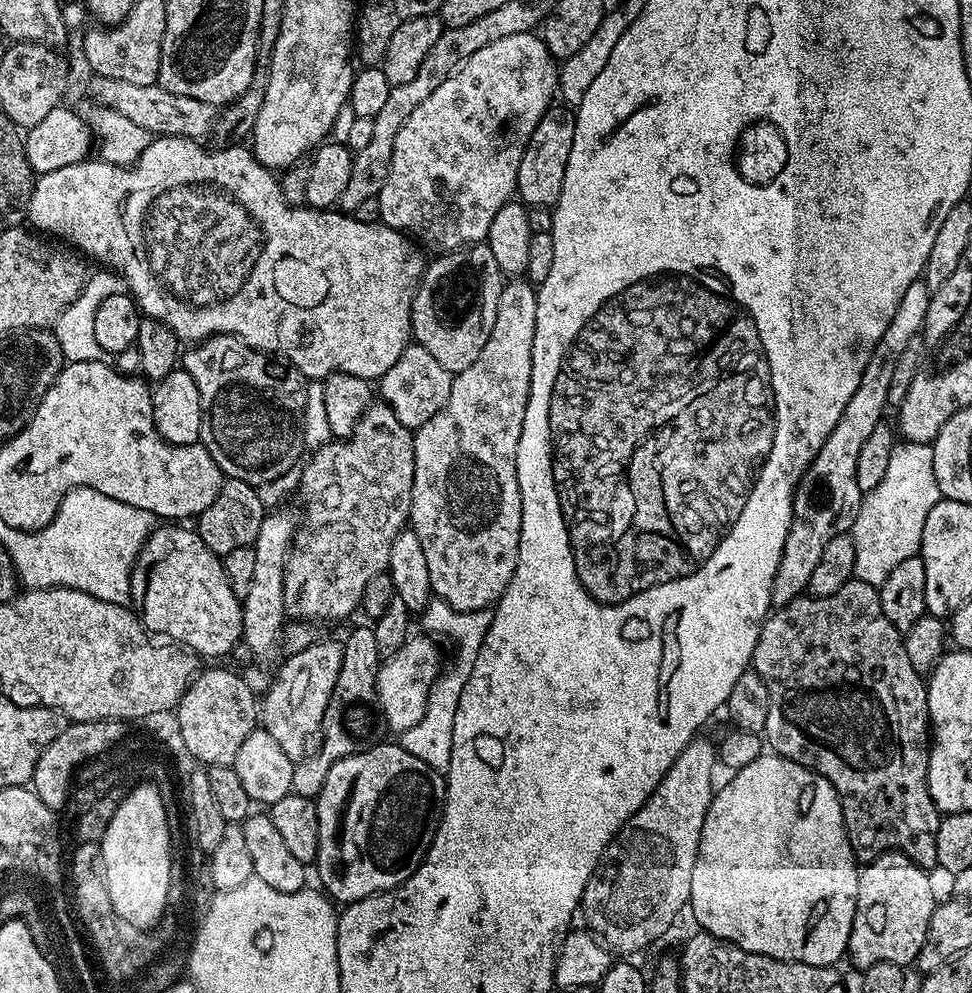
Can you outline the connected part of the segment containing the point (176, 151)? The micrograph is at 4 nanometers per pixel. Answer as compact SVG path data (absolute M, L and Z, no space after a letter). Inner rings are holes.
M157 136L146 146L145 152L131 167L108 164L99 158L87 158L77 164L37 175L28 203L27 223L49 237L59 238L77 253L85 257L93 256L100 263L97 265L115 270L123 276L127 291L134 297L141 313L164 324L180 342L186 342L186 340L203 342L217 334L234 336L257 352L276 354L272 352L280 351L285 356L281 357L291 367L299 370L312 382L323 381L325 376L335 372L354 374L369 382L379 381L394 362L398 361L404 348L413 339L412 299L416 297L416 287L420 285L426 267L426 259L424 260L423 254L419 252L421 249L405 233L398 231L397 228L390 228L383 222L367 224L358 222L351 214L345 214L339 210L321 210L287 204L280 192L277 173L273 169L262 166L262 162L258 162L258 158L252 153L251 147L220 146L212 150L216 152L207 152L204 146L203 143L187 140L181 136ZM154 194L160 194L160 226L144 226L144 232L140 232L142 212L146 212L144 208L146 204L150 204L150 198Z

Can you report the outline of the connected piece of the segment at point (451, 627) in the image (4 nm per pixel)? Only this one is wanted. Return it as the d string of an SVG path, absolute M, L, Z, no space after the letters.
M432 598L419 620L421 626L424 627L421 629L425 633L436 638L445 636L446 639L453 640L454 643L460 645L456 648L456 661L449 668L447 665L434 682L418 726L410 726L410 730L399 733L398 743L400 747L410 750L410 754L414 754L414 758L422 758L422 762L426 762L426 766L444 770L447 769L450 762L452 735L454 734L454 710L458 710L458 698L462 698L462 690L470 678L470 670L474 666L478 650L486 638L486 630L490 630L492 612L488 610L459 612L450 607L445 600Z

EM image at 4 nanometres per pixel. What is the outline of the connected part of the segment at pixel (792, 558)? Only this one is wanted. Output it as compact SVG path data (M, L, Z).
M923 279L911 284L902 294L902 302L898 302L898 310L894 310L894 318L890 318L890 326L886 326L886 334L878 342L866 370L862 374L862 382L858 382L858 390L854 390L854 398L846 402L846 410L842 410L842 418L838 418L838 426L826 438L822 450L810 462L805 470L796 495L792 497L793 521L782 550L782 558L778 562L778 574L774 574L772 602L776 608L784 608L794 598L808 592L810 574L818 566L822 558L822 550L826 550L826 542L830 538L845 535L851 529L862 499L862 493L856 481L858 470L858 454L866 438L885 419L884 410L889 407L887 395L890 380L893 377L896 359L910 343L910 338L921 335L926 322L926 310L930 310L932 292Z

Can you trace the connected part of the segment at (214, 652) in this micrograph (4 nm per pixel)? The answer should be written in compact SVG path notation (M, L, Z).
M180 522L163 526L153 528L132 568L132 604L140 622L149 633L169 636L169 641L191 650L197 657L224 656L241 643L244 634L241 597L230 590L223 559L211 552L196 530L184 528L188 526Z

